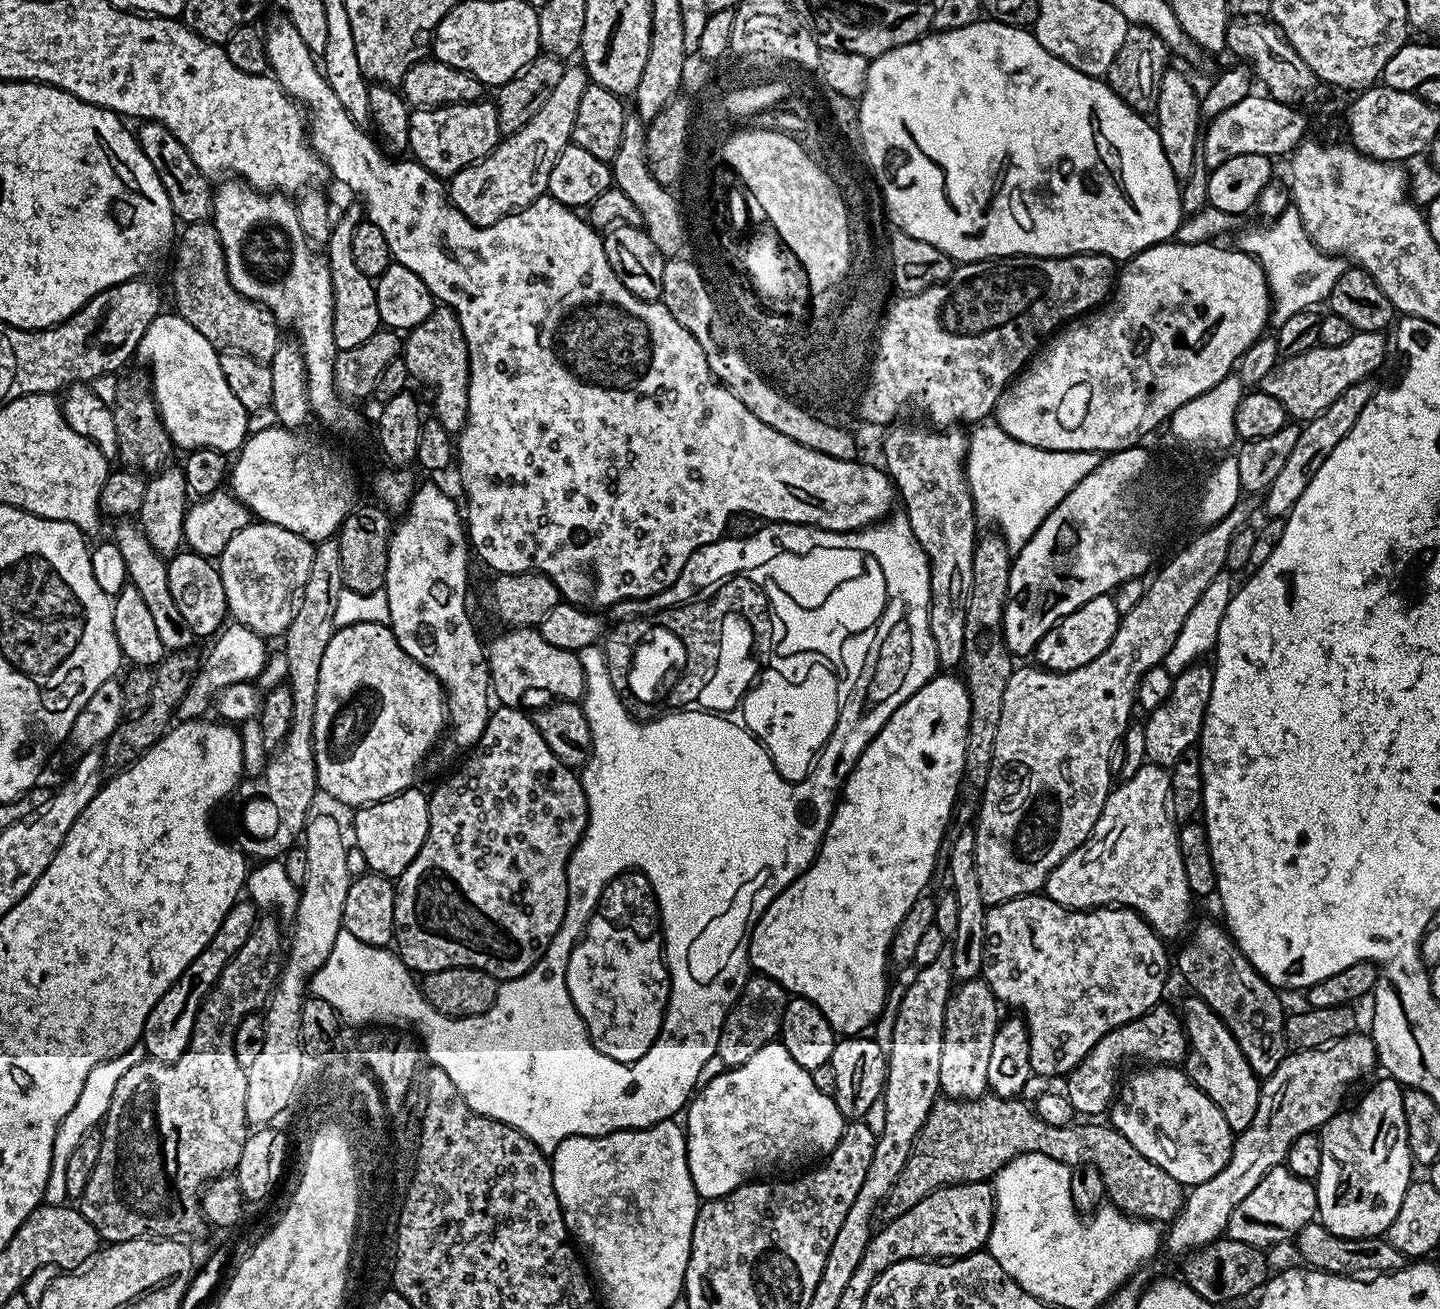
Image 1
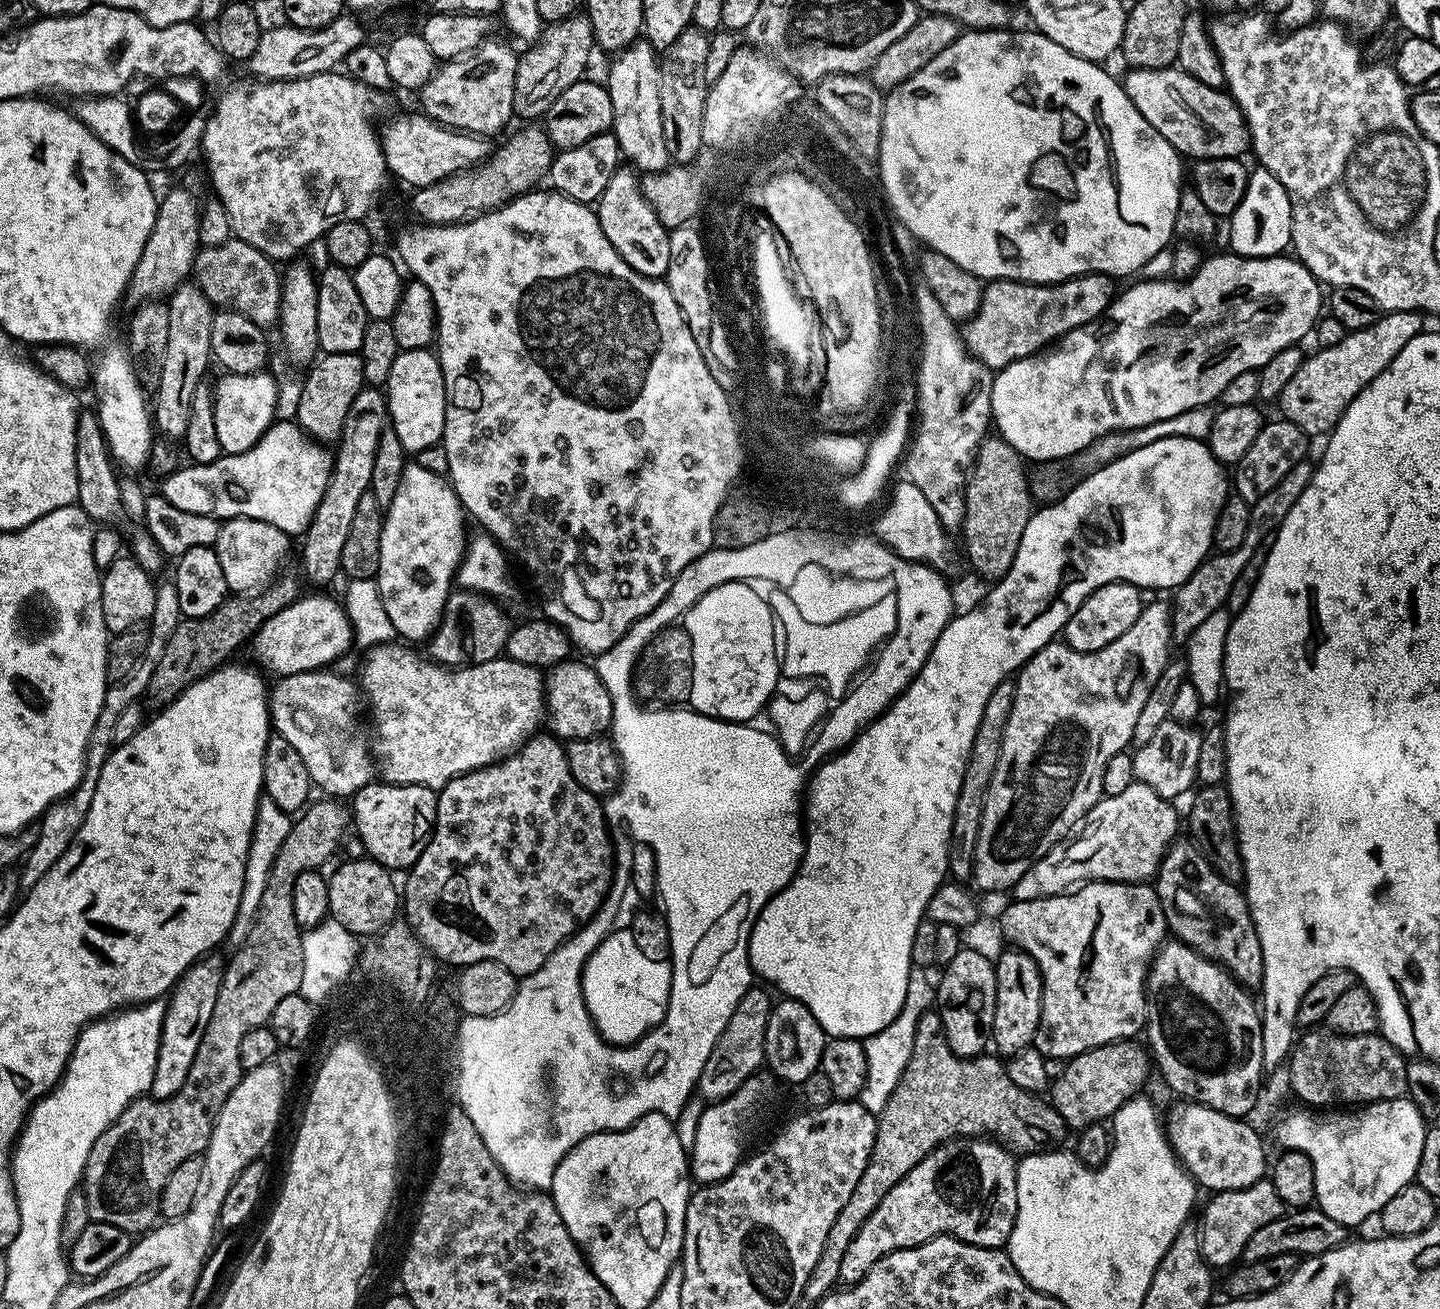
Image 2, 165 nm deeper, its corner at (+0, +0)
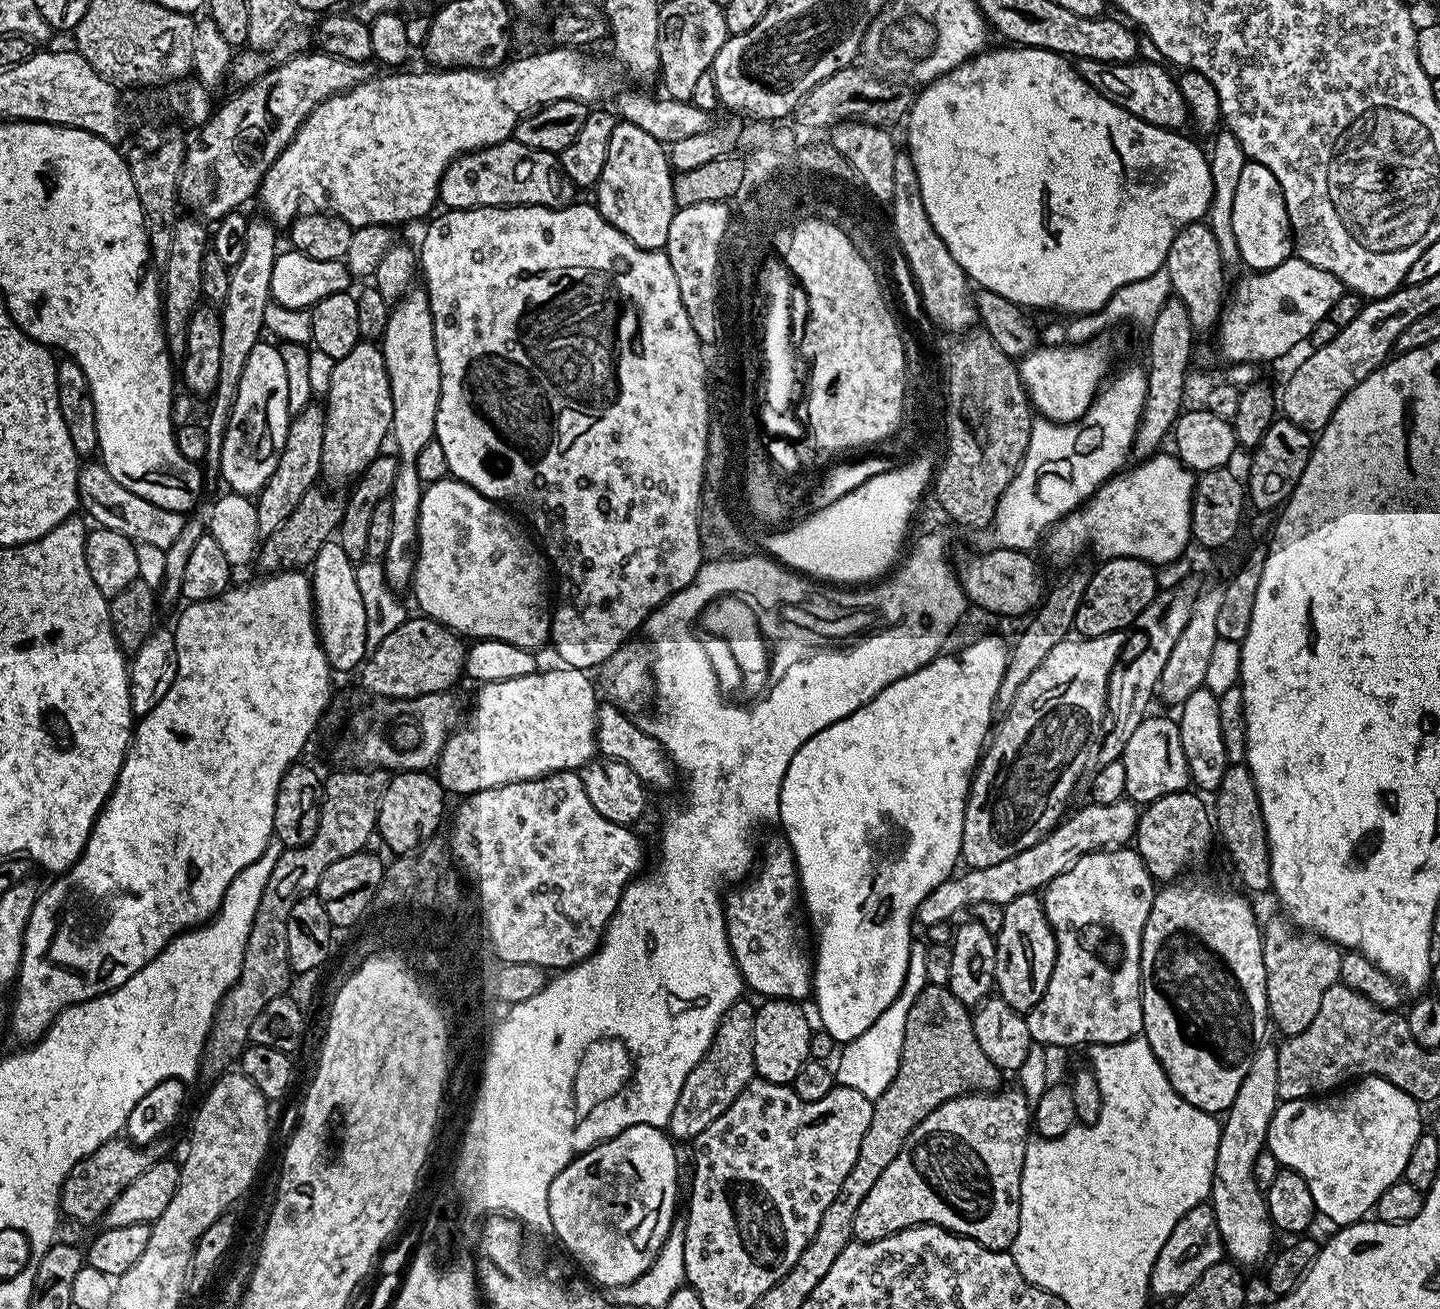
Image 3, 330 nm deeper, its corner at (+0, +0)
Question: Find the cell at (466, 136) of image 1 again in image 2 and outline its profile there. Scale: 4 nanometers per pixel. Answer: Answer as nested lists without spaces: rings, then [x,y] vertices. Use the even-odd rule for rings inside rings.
[[[485,38],[471,54],[445,60],[437,67],[418,92],[423,115],[429,116],[443,128],[473,132],[485,138],[498,135],[514,120],[514,74],[518,52],[506,41],[492,39]]]

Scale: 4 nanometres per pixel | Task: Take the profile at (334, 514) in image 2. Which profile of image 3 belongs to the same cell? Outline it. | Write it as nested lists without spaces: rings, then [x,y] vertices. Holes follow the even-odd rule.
[[[375,343],[356,344],[346,358],[336,361],[326,401],[320,470],[325,481],[337,480],[347,485],[355,481],[376,456],[381,455],[383,448],[380,447],[384,440],[386,444],[392,431],[394,402],[390,394],[390,378],[384,353]]]

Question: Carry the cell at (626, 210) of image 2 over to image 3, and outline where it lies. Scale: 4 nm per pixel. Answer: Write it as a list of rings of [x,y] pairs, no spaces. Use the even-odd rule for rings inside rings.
[[[623,122],[617,123],[614,135],[610,137],[610,154],[606,154],[606,166],[602,166],[602,178],[594,189],[595,207],[600,209],[600,213],[618,231],[626,234],[626,238],[630,238],[630,242],[634,242],[634,246],[659,252],[666,246],[670,234],[670,222],[678,207],[672,189],[673,179],[674,169],[665,145],[650,138],[650,134],[646,134],[646,130],[638,130],[638,126]]]

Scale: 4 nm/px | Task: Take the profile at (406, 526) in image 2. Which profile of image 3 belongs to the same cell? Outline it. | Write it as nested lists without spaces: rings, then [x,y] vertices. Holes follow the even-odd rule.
[[[420,286],[410,288],[403,299],[391,305],[391,310],[382,335],[382,351],[394,402],[390,440],[396,443],[394,452],[400,461],[400,469],[390,497],[394,510],[394,534],[390,534],[390,546],[382,557],[382,563],[389,586],[404,594],[409,591],[412,574],[416,571],[418,529],[422,524],[422,485],[416,473],[416,459],[418,450],[422,450],[422,446],[426,446],[426,442],[434,439],[436,434],[440,363],[427,291]]]

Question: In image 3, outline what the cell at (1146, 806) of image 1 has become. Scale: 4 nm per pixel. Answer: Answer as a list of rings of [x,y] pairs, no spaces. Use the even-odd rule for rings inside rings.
[[[1127,799],[1113,804],[1091,802],[1085,804],[1085,808],[1078,809],[1072,817],[1069,815],[1047,836],[1034,842],[1034,846],[1014,854],[1014,858],[1006,858],[1006,862],[998,862],[998,866],[968,868],[964,870],[964,873],[961,871],[943,880],[933,892],[926,894],[926,898],[916,910],[915,919],[919,923],[921,920],[921,925],[924,926],[942,924],[951,921],[950,918],[955,912],[968,907],[971,909],[982,902],[1001,906],[1009,904],[1022,894],[1047,888],[1048,883],[1058,878],[1058,874],[1066,874],[1066,870],[1070,870],[1074,862],[1078,862],[1078,858],[1082,858],[1088,852],[1111,850],[1117,846],[1124,846],[1135,837],[1138,819],[1137,805]]]

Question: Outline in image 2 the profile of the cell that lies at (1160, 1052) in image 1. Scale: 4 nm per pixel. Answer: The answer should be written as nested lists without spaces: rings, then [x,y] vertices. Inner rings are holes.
[[[1135,1039],[1116,1040],[1112,1044],[1103,1044],[1094,1050],[1086,1050],[1082,1054],[1073,1056],[1071,1060],[1063,1065],[1060,1077],[1053,1079],[1050,1084],[1050,1103],[1058,1114],[1068,1124],[1069,1129],[1079,1130],[1089,1128],[1092,1124],[1107,1121],[1115,1116],[1116,1111],[1121,1108],[1126,1101],[1134,1096],[1141,1095],[1144,1083],[1148,1080],[1148,1064],[1150,1068],[1150,1052],[1143,1043],[1135,1044]]]

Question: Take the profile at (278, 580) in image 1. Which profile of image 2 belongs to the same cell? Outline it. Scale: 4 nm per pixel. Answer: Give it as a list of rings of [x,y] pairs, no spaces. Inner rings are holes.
[[[241,516],[223,521],[214,547],[218,562],[222,562],[222,574],[226,574],[229,593],[252,594],[271,584],[281,571],[280,563],[288,556],[288,544],[289,536],[278,526],[270,526],[270,522]]]

